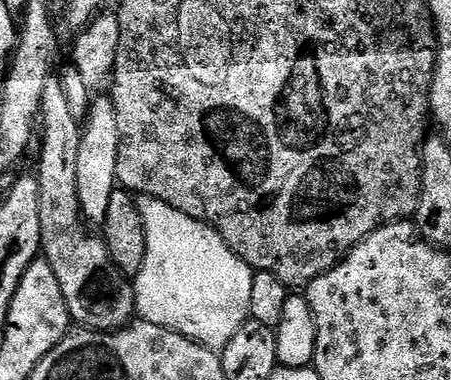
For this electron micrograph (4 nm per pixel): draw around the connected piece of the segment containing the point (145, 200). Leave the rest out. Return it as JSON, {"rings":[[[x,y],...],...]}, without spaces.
{"rings":[[[140,196],[138,202],[141,219],[145,223],[147,250],[141,271],[133,277],[136,314],[142,320],[157,323],[157,327],[172,329],[189,339],[200,341],[205,347],[221,351],[251,316],[249,295],[253,291],[255,273],[227,246],[213,226],[152,197]]]}

